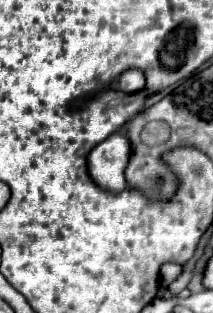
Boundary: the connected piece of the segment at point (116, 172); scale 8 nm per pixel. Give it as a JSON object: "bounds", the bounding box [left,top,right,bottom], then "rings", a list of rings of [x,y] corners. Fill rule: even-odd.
{"bounds":[88,132,132,192],"rings":[[[116,132],[110,138],[106,138],[102,144],[98,144],[90,156],[88,156],[88,168],[90,176],[106,190],[120,192],[124,186],[128,186],[124,170],[128,166],[132,148],[126,132]]]}

